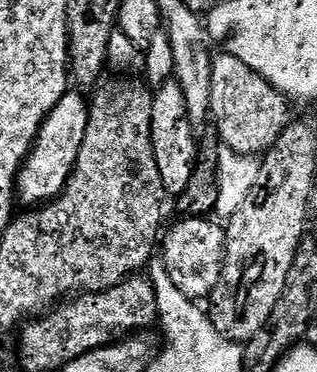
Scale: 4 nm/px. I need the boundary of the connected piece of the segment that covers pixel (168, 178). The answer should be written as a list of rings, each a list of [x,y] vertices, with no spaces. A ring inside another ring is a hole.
[[[168,81],[161,84],[151,100],[151,157],[159,174],[159,185],[171,197],[185,192],[189,177],[193,174],[197,135],[191,132],[193,126],[187,109],[184,107],[183,90],[178,82]]]

